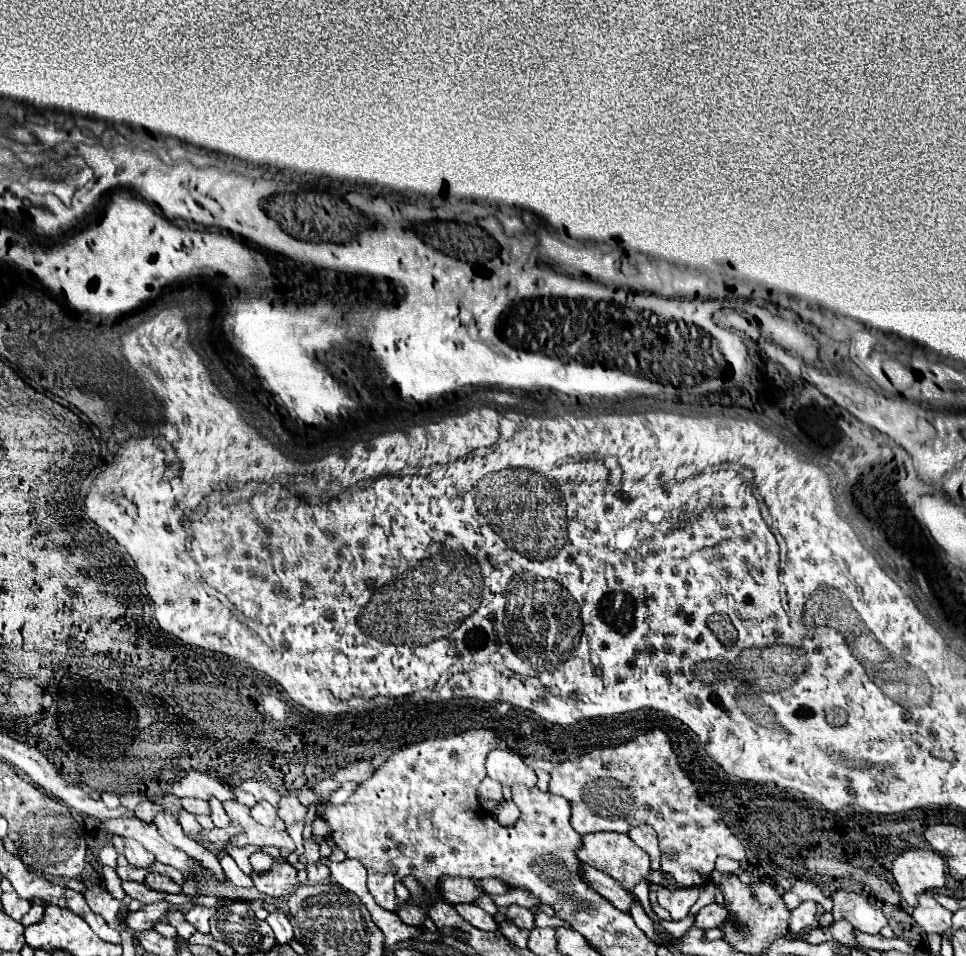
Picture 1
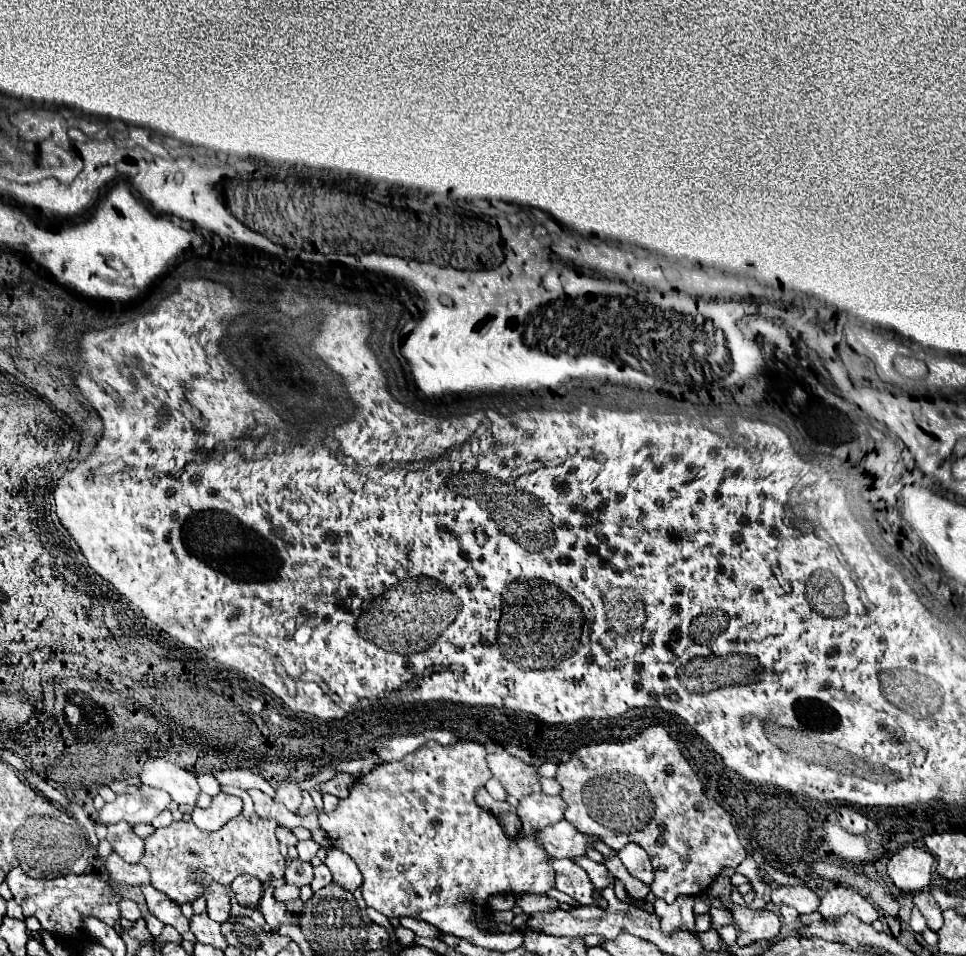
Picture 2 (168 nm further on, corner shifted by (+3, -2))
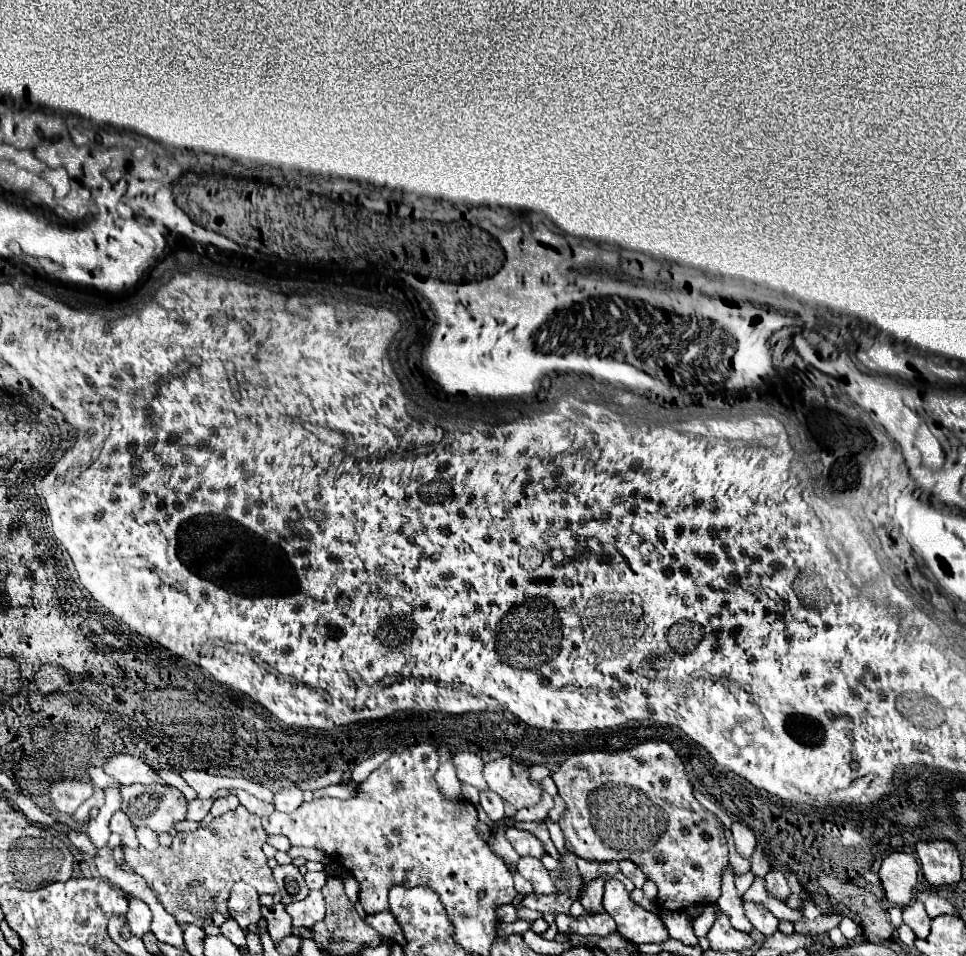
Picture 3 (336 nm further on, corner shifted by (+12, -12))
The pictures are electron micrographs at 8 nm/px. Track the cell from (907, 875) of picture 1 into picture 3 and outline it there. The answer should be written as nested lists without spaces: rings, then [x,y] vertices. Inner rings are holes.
[[[890,853],[880,865],[880,883],[886,899],[904,907],[912,899],[912,889],[918,883],[918,861],[910,853]]]

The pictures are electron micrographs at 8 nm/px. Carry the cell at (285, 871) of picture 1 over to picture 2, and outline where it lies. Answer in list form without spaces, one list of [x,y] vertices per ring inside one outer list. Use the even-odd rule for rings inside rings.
[[[283,885],[283,887],[277,887],[275,891],[273,891],[273,897],[277,899],[277,901],[293,901],[293,899],[297,899],[299,897],[299,887],[297,885]]]

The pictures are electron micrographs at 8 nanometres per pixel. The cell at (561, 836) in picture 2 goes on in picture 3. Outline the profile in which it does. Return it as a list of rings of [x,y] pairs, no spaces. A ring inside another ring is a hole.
[[[508,827],[506,829],[506,839],[510,841],[510,845],[516,849],[518,855],[530,855],[530,857],[542,857],[544,855],[544,847],[542,843],[532,837],[530,833],[518,829],[518,827]]]

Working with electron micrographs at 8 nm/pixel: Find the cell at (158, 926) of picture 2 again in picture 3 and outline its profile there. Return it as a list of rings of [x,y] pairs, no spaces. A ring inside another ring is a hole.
[[[132,899],[130,901],[130,909],[126,913],[126,919],[128,919],[128,927],[130,927],[132,935],[142,937],[150,929],[152,913],[150,913],[150,909],[148,909],[148,905],[144,901]]]

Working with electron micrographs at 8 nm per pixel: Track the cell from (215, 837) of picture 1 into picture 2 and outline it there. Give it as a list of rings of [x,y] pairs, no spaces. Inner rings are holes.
[[[239,815],[219,831],[209,833],[201,831],[193,821],[173,821],[169,827],[157,829],[151,839],[145,841],[145,855],[141,863],[151,873],[151,885],[175,903],[195,901],[201,897],[199,887],[193,883],[195,869],[203,869],[221,885],[229,885],[243,873],[267,883],[271,879],[281,879],[285,873],[285,857],[279,853],[275,825],[275,821],[259,819],[257,815],[249,819]]]

